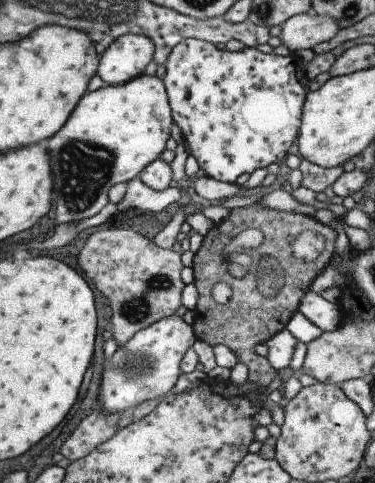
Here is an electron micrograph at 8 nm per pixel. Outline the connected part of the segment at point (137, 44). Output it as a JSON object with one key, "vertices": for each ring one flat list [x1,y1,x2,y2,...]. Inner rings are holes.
{"vertices":[[128,33,113,40,98,58,96,75,107,85,129,83,152,62,153,44,142,35]]}

